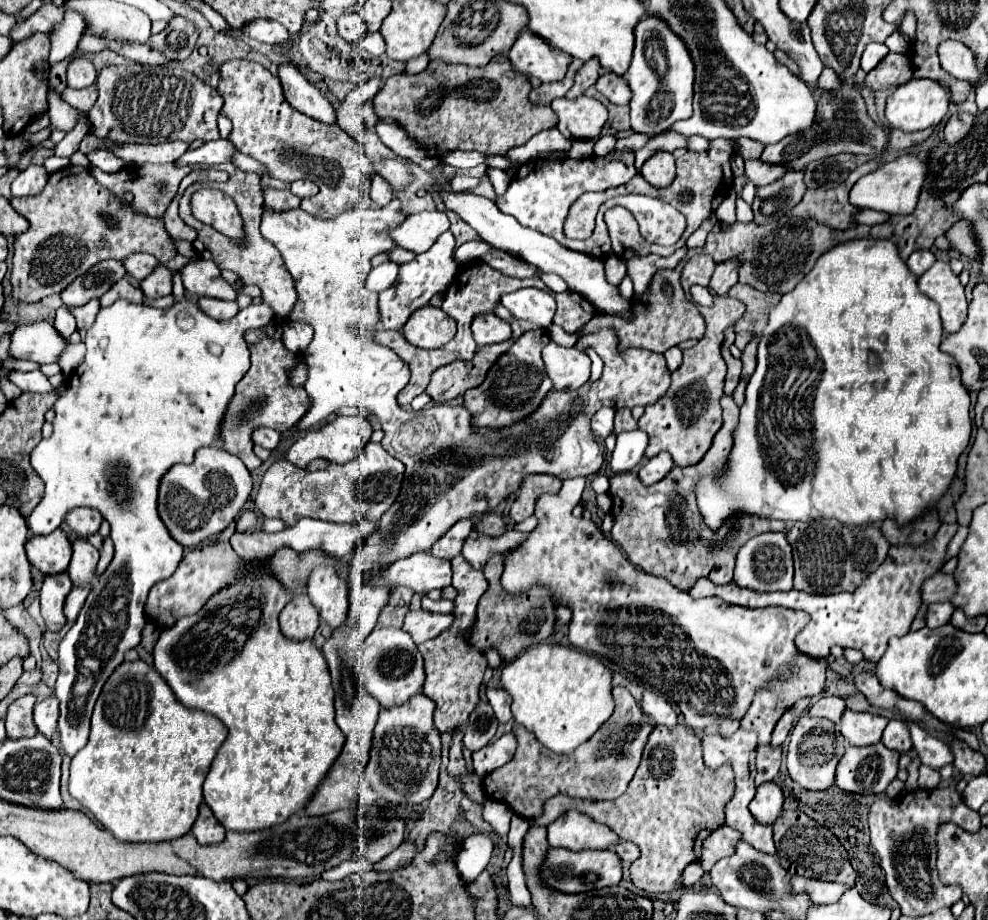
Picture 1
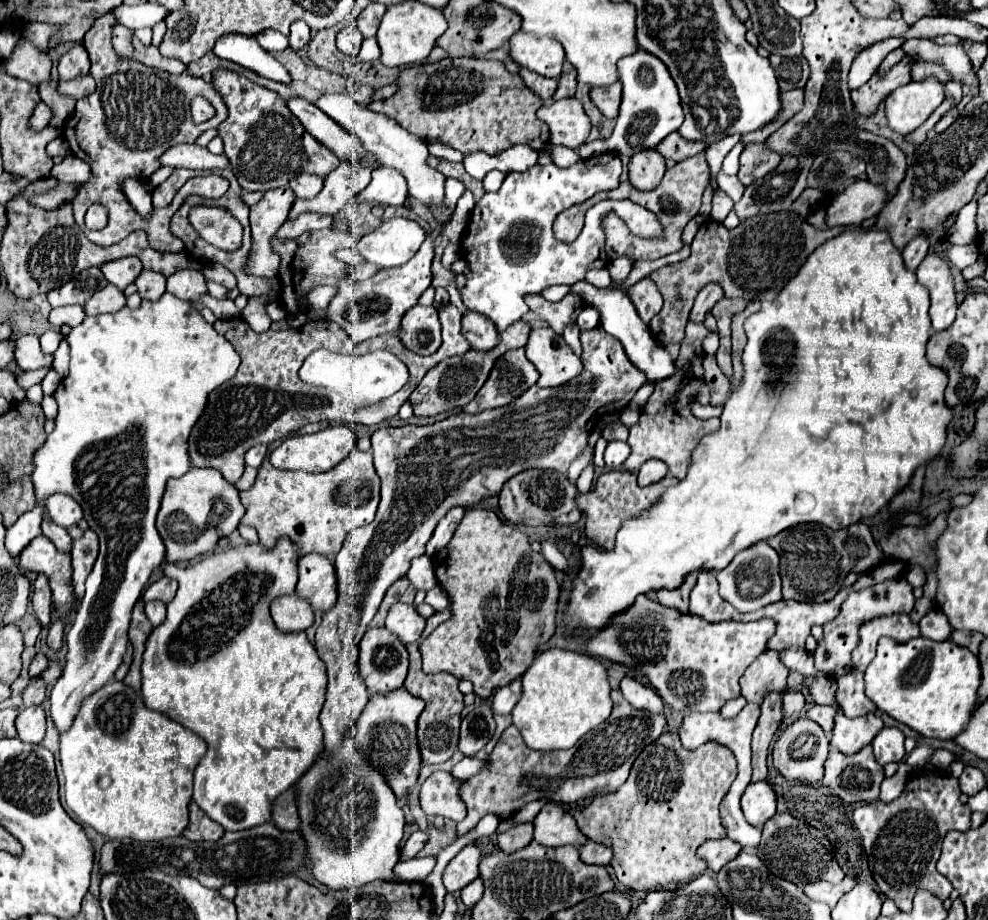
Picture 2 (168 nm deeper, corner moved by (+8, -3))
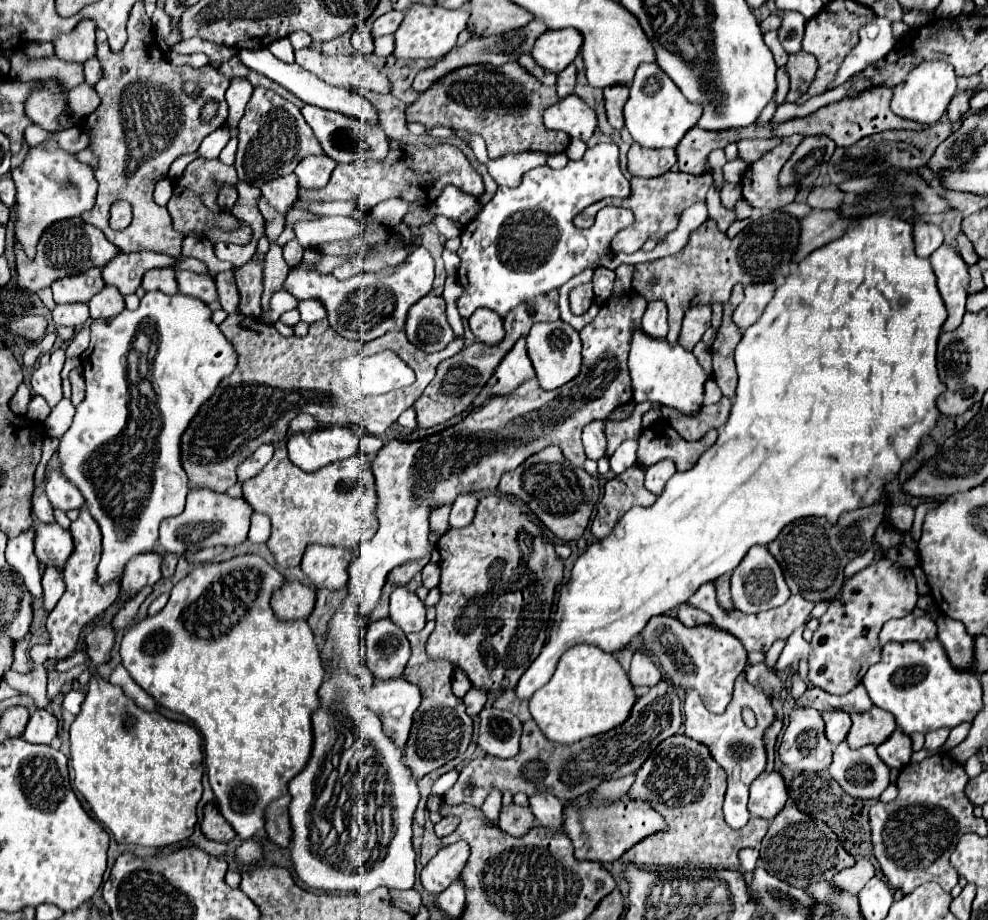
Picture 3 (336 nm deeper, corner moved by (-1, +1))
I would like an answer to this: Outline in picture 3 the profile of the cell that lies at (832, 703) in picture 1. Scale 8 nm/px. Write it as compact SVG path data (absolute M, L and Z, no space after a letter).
M843 710L823 712L823 720L825 720L825 736L829 738L831 744L839 744L847 738L851 728L851 718L847 712Z

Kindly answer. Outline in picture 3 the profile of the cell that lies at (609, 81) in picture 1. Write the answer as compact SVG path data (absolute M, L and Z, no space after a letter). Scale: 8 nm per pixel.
M609 86L603 90L605 94L605 108L607 108L607 120L613 128L623 128L623 106L629 98L629 86Z

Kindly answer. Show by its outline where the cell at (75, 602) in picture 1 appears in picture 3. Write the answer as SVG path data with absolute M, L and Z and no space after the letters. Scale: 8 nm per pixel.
M39 524L35 528L35 554L45 566L63 568L73 552L71 532L59 524Z

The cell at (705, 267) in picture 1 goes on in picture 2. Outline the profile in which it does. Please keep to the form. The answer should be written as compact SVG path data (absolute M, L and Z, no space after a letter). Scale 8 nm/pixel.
M688 322L686 338L682 340L682 348L680 348L680 354L676 360L676 366L682 366L682 368L676 368L676 374L672 374L670 378L664 378L662 382L656 384L652 396L648 398L648 402L644 404L644 408L640 412L638 424L630 426L630 436L626 442L630 442L632 454L624 462L626 470L636 472L646 460L658 458L668 464L668 470L672 476L682 480L686 476L686 470L690 468L692 450L698 448L698 442L702 442L702 438L706 434L712 434L714 430L718 430L720 418L700 420L692 414L692 404L696 402L696 394L704 386L704 376L702 374L698 376L694 372L694 364L692 364L692 360L704 358L704 350L694 344L702 344L702 340L708 334L712 334L712 332L704 326L704 322Z

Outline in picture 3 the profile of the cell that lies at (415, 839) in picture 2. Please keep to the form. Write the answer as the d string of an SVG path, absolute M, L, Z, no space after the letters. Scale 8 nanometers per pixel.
M445 816L439 824L435 824L435 834L437 834L439 838L449 836L449 834L457 828L457 824L459 824L459 818L457 818L457 816Z

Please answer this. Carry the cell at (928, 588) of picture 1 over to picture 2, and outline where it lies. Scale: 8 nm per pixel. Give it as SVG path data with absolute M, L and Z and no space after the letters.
M904 578L880 582L880 584L872 586L872 588L852 592L846 598L846 602L842 604L842 610L840 610L838 618L824 624L824 640L818 642L818 648L814 650L814 666L816 666L816 670L828 672L832 678L838 678L838 676L850 672L852 670L850 652L858 644L858 626L860 626L860 622L870 620L874 616L896 614L896 612L910 614L912 608L914 608L914 592L912 592L912 586Z

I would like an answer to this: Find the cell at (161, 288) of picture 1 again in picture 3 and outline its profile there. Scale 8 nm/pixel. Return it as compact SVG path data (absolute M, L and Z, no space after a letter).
M155 268L143 276L143 288L147 292L163 292L163 294L175 294L177 290L177 280L175 280L175 270L173 268Z

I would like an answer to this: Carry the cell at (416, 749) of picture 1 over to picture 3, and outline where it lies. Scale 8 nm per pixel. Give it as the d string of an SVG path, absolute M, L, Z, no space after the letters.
M403 676L375 682L369 694L363 696L363 704L381 718L387 736L403 750L413 724L413 712L421 704L419 688Z

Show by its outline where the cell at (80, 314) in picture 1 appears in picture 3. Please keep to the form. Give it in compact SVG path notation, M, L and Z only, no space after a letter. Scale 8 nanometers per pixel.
M63 304L55 306L53 312L53 322L63 324L63 326L81 326L89 320L89 306L87 304Z

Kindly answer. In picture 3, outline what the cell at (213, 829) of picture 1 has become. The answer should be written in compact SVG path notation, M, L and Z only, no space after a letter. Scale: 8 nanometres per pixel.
M209 802L203 810L201 832L205 834L205 838L215 842L231 842L235 838L235 830L231 830L231 824L225 822L225 818L219 814L213 802Z

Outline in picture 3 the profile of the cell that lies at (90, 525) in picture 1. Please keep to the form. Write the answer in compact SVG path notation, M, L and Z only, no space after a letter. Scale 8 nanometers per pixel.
M53 468L53 470L45 476L43 488L45 488L45 494L47 494L49 502L51 502L55 508L71 510L71 508L79 508L79 506L85 504L81 492L79 492L67 478L63 478L63 472L61 472L59 468Z

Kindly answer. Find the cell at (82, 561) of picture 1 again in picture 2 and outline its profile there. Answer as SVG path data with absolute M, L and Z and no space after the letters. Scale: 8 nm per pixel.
M48 518L42 520L42 532L46 538L50 538L50 542L54 542L54 546L58 546L58 550L64 550L64 552L70 552L72 550L72 538L68 534L66 528L50 522Z

